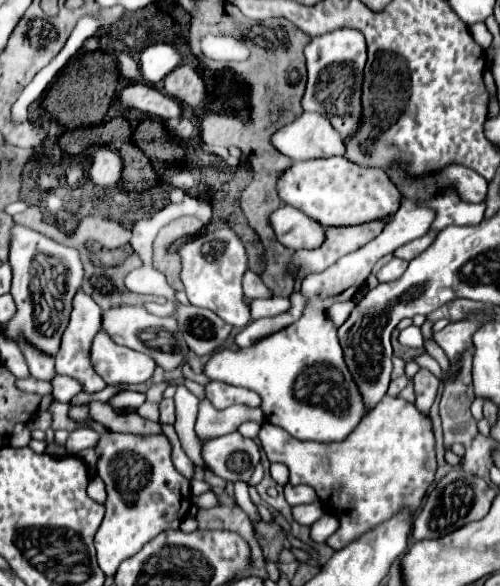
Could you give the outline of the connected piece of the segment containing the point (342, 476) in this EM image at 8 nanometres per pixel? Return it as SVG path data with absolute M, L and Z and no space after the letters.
M385 396L381 402L359 422L359 426L343 440L333 444L321 444L321 442L301 442L279 426L273 426L265 422L259 432L261 446L269 458L269 462L281 462L289 468L289 482L295 484L307 484L313 486L317 492L317 498L323 498L325 508L337 516L339 528L333 534L333 538L327 540L327 544L333 550L341 550L351 540L359 538L363 532L371 530L373 526L389 520L393 514L397 514L401 508L417 510L421 506L421 500L431 486L437 470L435 462L435 438L431 430L431 420L423 416L413 404L405 402L403 398Z

